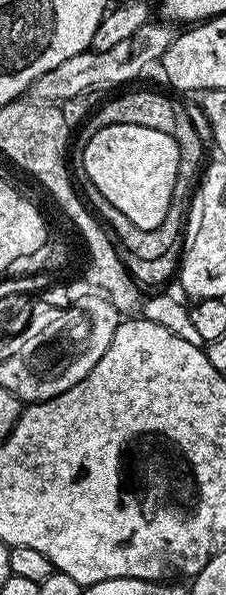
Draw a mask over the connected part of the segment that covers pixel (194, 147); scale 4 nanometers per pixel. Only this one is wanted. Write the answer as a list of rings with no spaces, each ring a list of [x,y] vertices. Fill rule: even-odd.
[[[182,103],[175,107],[175,132],[173,134],[177,147],[179,148],[179,170],[177,171],[177,183],[173,187],[173,199],[169,203],[169,211],[165,211],[165,219],[161,227],[148,230],[136,230],[97,187],[86,179],[79,179],[74,182],[77,195],[85,207],[93,215],[93,219],[101,225],[112,241],[117,255],[123,260],[124,266],[133,276],[140,286],[161,285],[163,287],[167,280],[176,276],[179,268],[179,259],[181,256],[181,246],[183,244],[183,230],[185,228],[185,218],[188,209],[191,208],[191,197],[195,193],[195,188],[199,185],[199,178],[205,168],[203,161],[203,137],[199,134],[199,129],[195,126],[193,118],[187,114],[187,109]],[[137,236],[137,239],[135,239]]]

